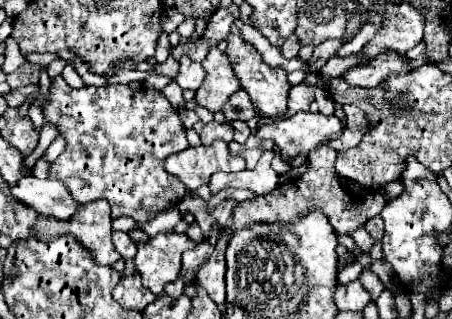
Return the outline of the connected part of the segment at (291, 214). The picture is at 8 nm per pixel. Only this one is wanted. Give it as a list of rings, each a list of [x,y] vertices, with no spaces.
[[[322,146],[316,148],[314,152],[310,152],[308,156],[308,170],[306,174],[302,174],[296,180],[290,180],[278,188],[274,188],[274,192],[266,194],[266,196],[256,196],[252,200],[244,200],[240,204],[236,204],[232,218],[234,218],[234,226],[232,230],[240,230],[244,226],[252,226],[256,222],[274,222],[274,220],[282,220],[282,222],[294,222],[302,216],[306,216],[310,210],[320,208],[332,228],[338,234],[350,234],[352,230],[356,230],[358,226],[364,226],[370,218],[378,216],[386,204],[382,194],[368,194],[364,200],[354,198],[338,180],[336,172],[334,172],[334,162],[336,162],[336,150],[332,150],[330,146]]]

